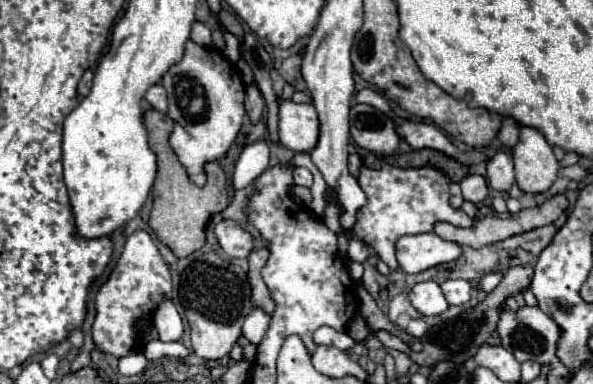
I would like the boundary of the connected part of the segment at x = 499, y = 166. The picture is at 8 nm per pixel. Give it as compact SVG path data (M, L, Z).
M498 151L490 161L488 161L488 183L492 189L498 191L508 191L512 181L514 181L514 165L512 165L512 155Z

